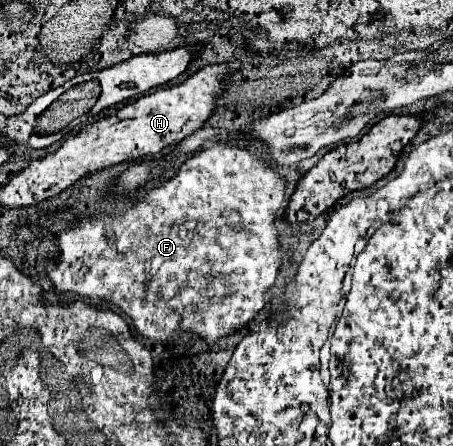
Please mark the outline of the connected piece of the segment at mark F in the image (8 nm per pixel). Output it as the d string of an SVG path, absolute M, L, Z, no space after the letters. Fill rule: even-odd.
M216 144L212 148L200 150L198 154L190 156L172 180L168 180L156 190L150 190L148 196L138 206L128 210L124 216L104 218L104 220L82 218L82 222L74 222L72 228L62 232L58 238L58 254L54 258L54 264L48 266L48 276L54 282L56 292L60 294L72 292L92 304L98 304L98 300L114 304L116 308L120 308L124 314L128 314L134 320L134 326L142 336L148 336L152 340L170 340L176 336L176 332L184 330L184 332L198 334L212 346L220 336L226 336L234 332L236 328L244 326L266 306L264 292L266 288L274 286L274 280L276 280L276 274L282 262L280 252L278 252L278 230L274 228L274 218L278 216L278 208L282 206L284 188L286 188L286 182L270 166L266 166L258 154L248 152L244 148L228 146L228 144Z

